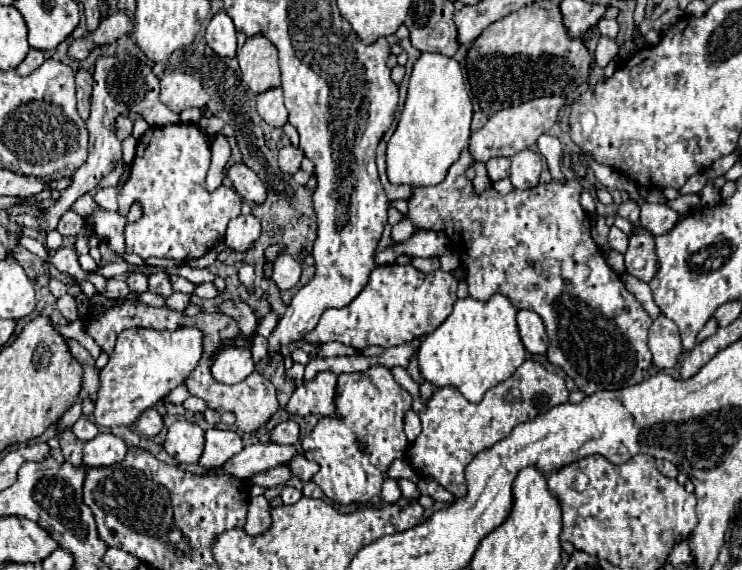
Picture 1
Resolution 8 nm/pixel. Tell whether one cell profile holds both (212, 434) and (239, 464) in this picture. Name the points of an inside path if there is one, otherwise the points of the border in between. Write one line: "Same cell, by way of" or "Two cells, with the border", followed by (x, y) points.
Two cells, with the border (215, 472), (216, 469), (226, 464), (227, 460), (230, 460), (244, 448)

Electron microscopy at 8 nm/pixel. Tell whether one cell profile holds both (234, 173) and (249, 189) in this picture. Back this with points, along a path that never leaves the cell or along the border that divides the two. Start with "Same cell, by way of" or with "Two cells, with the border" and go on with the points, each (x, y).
Same cell, by way of (243, 182)

